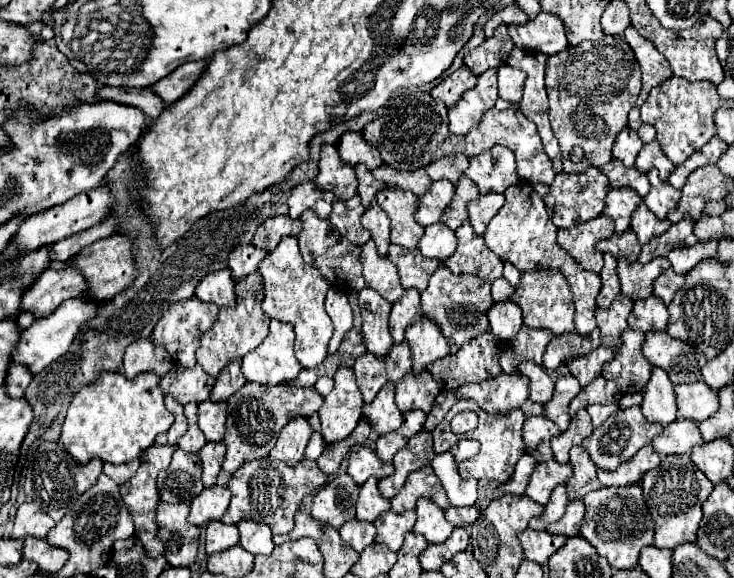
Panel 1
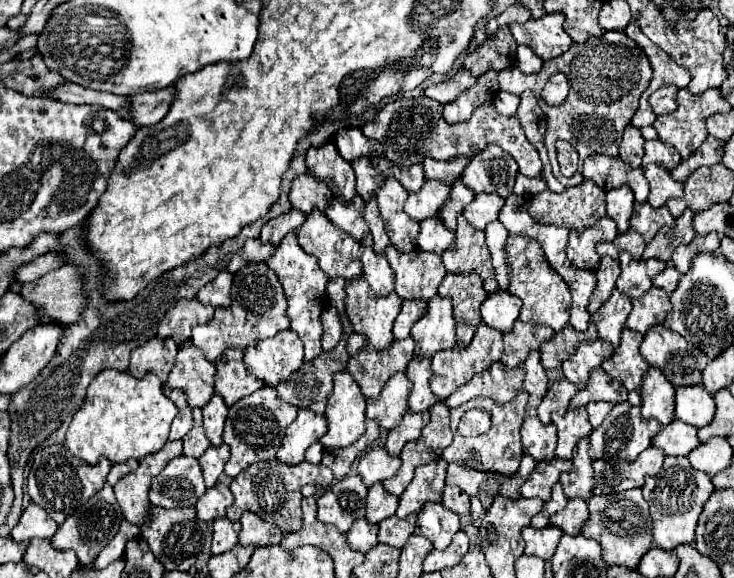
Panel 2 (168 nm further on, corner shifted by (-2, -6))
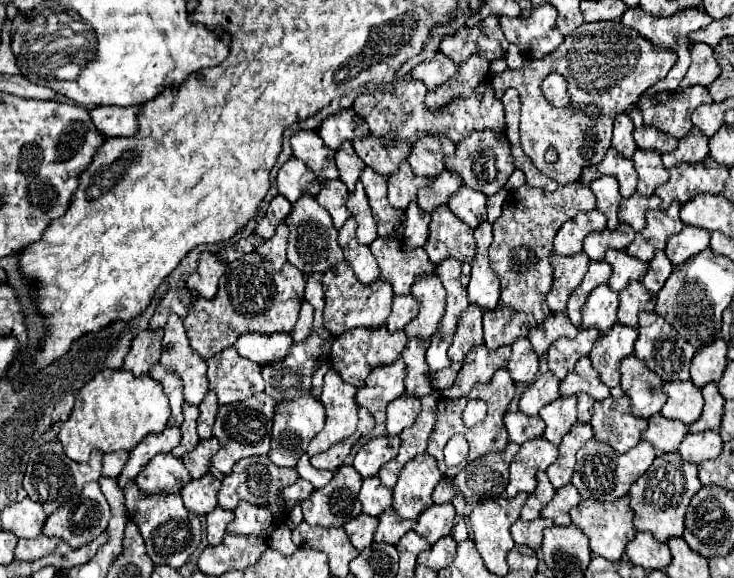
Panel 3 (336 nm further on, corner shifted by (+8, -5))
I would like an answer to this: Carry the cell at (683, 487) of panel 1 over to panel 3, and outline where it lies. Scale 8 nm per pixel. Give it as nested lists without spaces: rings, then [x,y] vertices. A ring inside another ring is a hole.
[[[676,451],[658,455],[650,469],[628,491],[630,507],[634,509],[634,527],[638,531],[650,531],[658,541],[682,537],[686,507],[700,487],[702,483],[698,479],[696,465],[684,461]]]

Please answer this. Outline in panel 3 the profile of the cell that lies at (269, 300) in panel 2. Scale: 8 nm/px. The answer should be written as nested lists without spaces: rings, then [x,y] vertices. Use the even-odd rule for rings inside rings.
[[[248,253],[234,263],[228,263],[220,277],[218,293],[212,299],[198,297],[192,303],[192,309],[188,309],[188,317],[184,317],[192,349],[204,359],[210,359],[222,349],[232,347],[240,335],[250,331],[290,333],[304,301],[304,285],[304,273],[294,265],[284,263],[284,269],[272,269],[272,263],[266,257],[260,257],[260,253]]]

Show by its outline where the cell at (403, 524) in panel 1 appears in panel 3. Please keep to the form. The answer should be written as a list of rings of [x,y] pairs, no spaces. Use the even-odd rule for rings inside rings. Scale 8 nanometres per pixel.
[[[388,507],[380,515],[380,525],[378,525],[376,533],[374,533],[374,541],[396,545],[400,541],[400,537],[406,535],[412,529],[412,525],[414,525],[414,521],[402,519],[392,507]]]

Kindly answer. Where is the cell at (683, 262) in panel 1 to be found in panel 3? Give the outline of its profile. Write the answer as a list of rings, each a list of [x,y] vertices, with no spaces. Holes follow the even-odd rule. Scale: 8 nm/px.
[[[686,225],[680,233],[668,237],[666,255],[672,261],[672,265],[680,265],[686,259],[690,259],[692,255],[708,249],[708,241],[710,241],[710,233],[708,231],[704,231],[700,227]]]

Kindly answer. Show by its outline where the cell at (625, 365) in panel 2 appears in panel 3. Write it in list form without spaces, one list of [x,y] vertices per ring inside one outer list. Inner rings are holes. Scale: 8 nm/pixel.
[[[616,323],[608,333],[600,335],[596,345],[590,351],[590,361],[594,369],[600,373],[602,383],[608,387],[620,385],[620,357],[628,357],[634,353],[634,341],[638,337],[638,331],[634,327],[626,327],[622,323]]]

